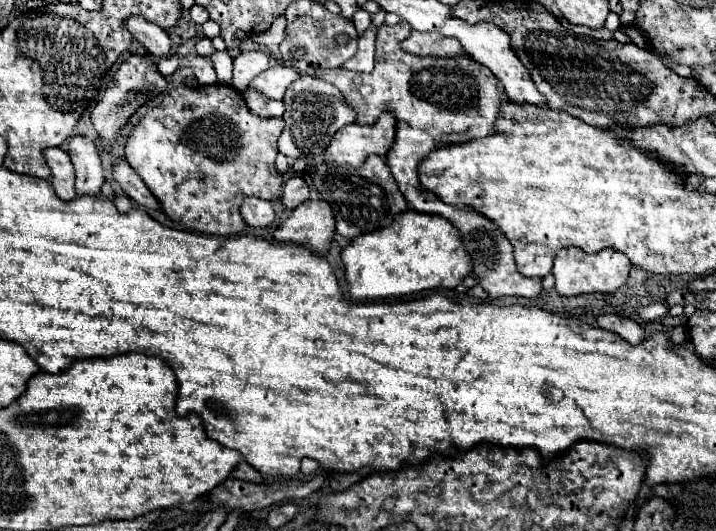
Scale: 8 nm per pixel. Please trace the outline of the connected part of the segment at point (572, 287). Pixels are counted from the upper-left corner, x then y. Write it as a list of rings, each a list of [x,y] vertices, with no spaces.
[[[568,247],[564,251],[558,251],[552,273],[556,277],[556,291],[560,295],[572,297],[582,293],[614,293],[626,283],[630,269],[632,269],[632,263],[620,251],[604,249],[600,253],[588,255],[576,247]]]

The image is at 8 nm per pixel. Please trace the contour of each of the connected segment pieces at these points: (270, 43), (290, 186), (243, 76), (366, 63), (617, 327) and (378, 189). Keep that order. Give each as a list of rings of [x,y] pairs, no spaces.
[[[280,15],[280,17],[272,23],[270,31],[264,31],[262,35],[252,35],[250,39],[256,41],[256,43],[260,43],[260,45],[264,45],[264,47],[270,51],[272,57],[280,59],[278,45],[280,45],[280,41],[284,39],[284,27],[286,27],[286,19],[284,19],[284,15]]]
[[[294,175],[294,177],[290,177],[284,183],[284,189],[282,189],[282,205],[284,205],[284,209],[292,211],[300,203],[304,203],[308,199],[308,195],[310,195],[310,189],[304,183],[304,179],[300,175]]]
[[[246,51],[246,53],[238,53],[234,57],[234,79],[232,85],[240,91],[244,91],[248,87],[248,83],[260,75],[262,71],[266,71],[270,67],[270,55],[266,55],[264,51]]]
[[[370,25],[358,39],[358,53],[348,59],[342,67],[350,71],[360,71],[360,73],[370,73],[374,67],[374,41],[376,41],[376,27]]]
[[[600,315],[596,319],[596,323],[598,323],[600,329],[612,331],[612,333],[620,335],[622,339],[626,339],[628,343],[632,343],[632,345],[642,343],[644,337],[646,337],[644,329],[638,323],[634,323],[634,321],[626,319],[626,317],[620,317],[620,315]]]
[[[370,155],[358,169],[318,163],[312,179],[322,199],[328,201],[332,207],[336,231],[346,239],[354,239],[362,233],[382,229],[390,225],[398,213],[404,213],[408,209],[404,195],[400,193],[394,177],[390,175],[390,167],[386,167],[386,161],[378,155]]]

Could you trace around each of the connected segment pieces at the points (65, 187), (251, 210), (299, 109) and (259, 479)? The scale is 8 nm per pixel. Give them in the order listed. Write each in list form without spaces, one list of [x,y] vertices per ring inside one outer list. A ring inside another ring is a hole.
[[[48,147],[44,151],[44,159],[52,171],[52,187],[62,201],[72,201],[76,197],[74,191],[74,167],[70,157],[60,147]]]
[[[246,197],[242,203],[242,219],[248,227],[268,227],[274,219],[272,203],[258,197]]]
[[[304,75],[298,81],[294,81],[286,91],[286,113],[284,113],[286,127],[278,137],[278,151],[292,159],[298,157],[316,159],[326,151],[334,133],[354,121],[356,113],[348,107],[348,103],[342,99],[342,93],[334,85]]]
[[[240,463],[236,469],[234,469],[234,479],[240,479],[240,481],[250,481],[250,483],[264,483],[264,477],[254,469],[250,467],[248,463]]]

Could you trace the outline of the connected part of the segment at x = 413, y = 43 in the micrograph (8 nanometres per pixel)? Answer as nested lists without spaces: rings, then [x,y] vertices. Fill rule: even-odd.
[[[412,31],[412,35],[402,43],[402,49],[414,55],[432,55],[432,57],[466,55],[458,39],[450,39],[438,33],[420,33],[420,31]]]

